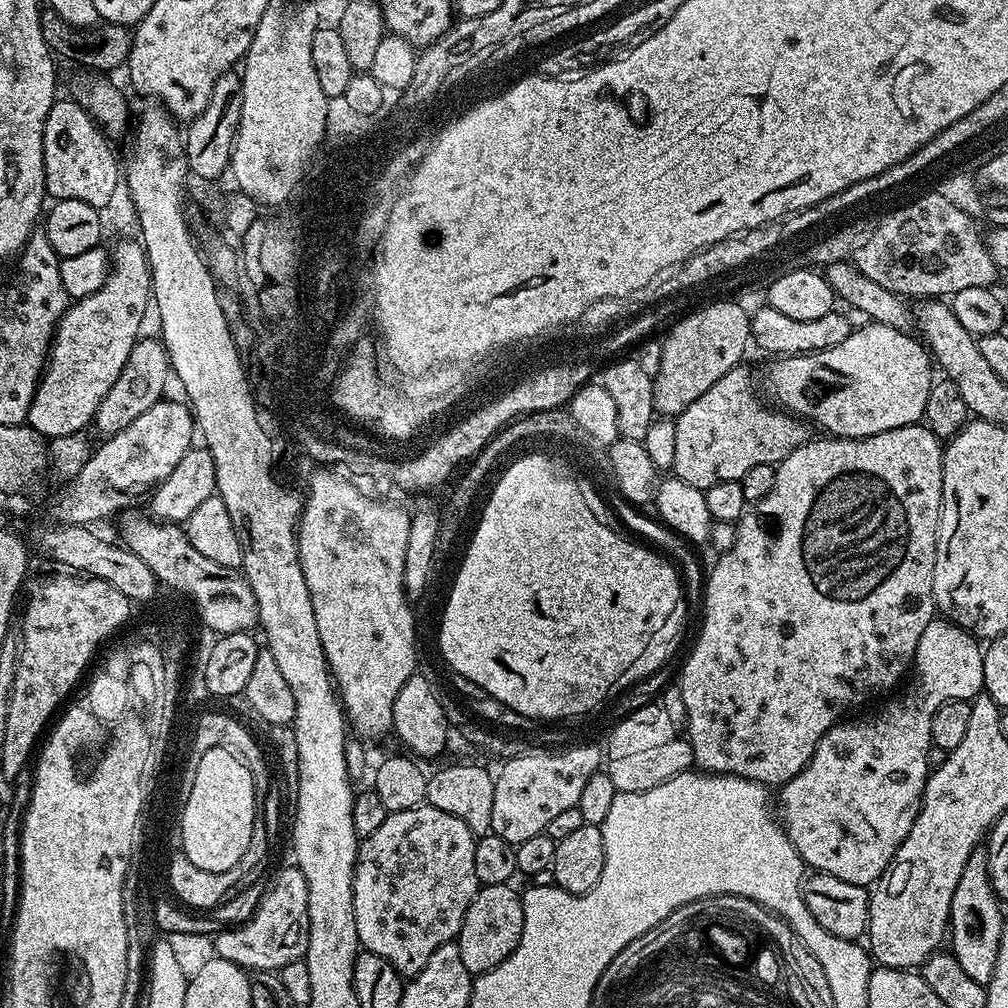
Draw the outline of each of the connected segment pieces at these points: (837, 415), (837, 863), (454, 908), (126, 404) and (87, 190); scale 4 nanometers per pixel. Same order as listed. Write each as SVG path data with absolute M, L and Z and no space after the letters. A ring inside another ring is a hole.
M864 322L861 328L860 325L853 327L851 334L843 342L838 342L838 346L801 356L773 359L768 368L768 392L783 411L807 418L813 425L816 423L825 428L828 431L825 433L832 438L857 440L898 426L919 424L924 420L926 402L934 383L934 361L927 347L914 337L902 330L894 330L894 326Z
M933 618L926 626L926 630L922 630L922 638L918 638L918 650L916 651L916 659L914 661L914 675L911 677L911 680L913 679L912 689L905 696L900 696L897 700L890 701L881 712L876 712L873 716L866 717L865 720L852 720L853 718L848 718L839 724L835 724L817 742L816 749L808 765L779 789L779 823L782 825L784 833L790 838L794 850L798 850L798 854L803 858L805 865L809 869L825 872L826 874L834 874L834 878L842 878L842 882L854 882L855 884L863 884L865 886L875 885L876 881L884 875L884 871L888 869L888 864L894 858L898 846L902 846L906 834L910 834L910 826L914 826L914 818L920 809L920 798L924 794L924 784L930 775L928 751L933 744L932 735L930 734L930 722L934 718L938 706L942 706L951 700L966 700L970 702L975 696L981 695L984 687L984 683L982 682L983 657L984 653L981 641L973 636L972 633L967 632L965 628L960 628L957 624L953 624L947 618Z
M427 802L418 808L390 812L382 826L358 844L352 897L359 947L378 954L378 958L386 958L405 978L419 974L434 950L459 937L462 918L466 918L470 902L474 902L482 887L478 874L474 874L476 842L477 837L462 818L454 818L454 814L446 814L446 810L438 810Z
M163 339L137 340L130 350L130 358L126 358L126 366L122 366L122 374L118 374L114 386L110 386L96 411L94 428L101 432L101 437L107 438L118 434L118 430L126 430L134 418L146 414L146 410L150 410L150 406L154 406L165 395L168 376L170 380L168 352L164 349Z
M74 98L57 99L46 114L42 138L44 190L53 201L78 198L100 209L113 196L114 186L122 181L122 164L112 153L109 137L90 118L90 114Z

